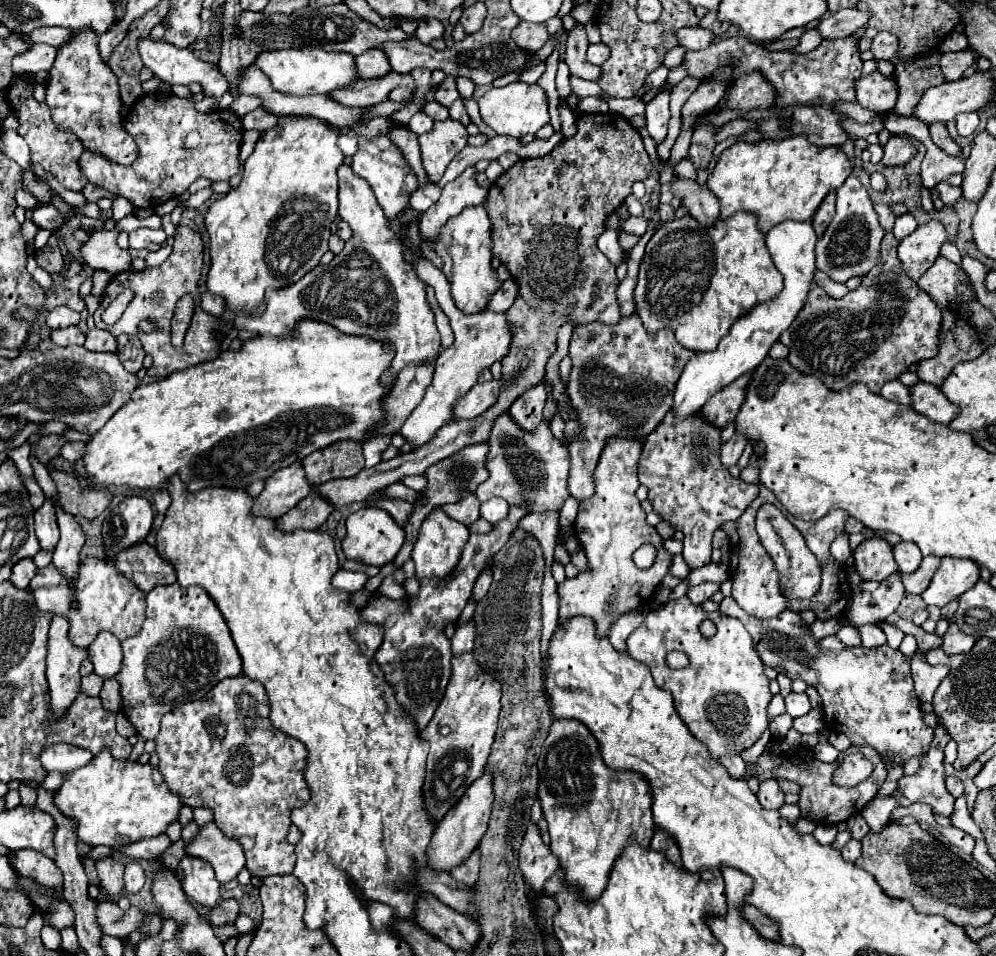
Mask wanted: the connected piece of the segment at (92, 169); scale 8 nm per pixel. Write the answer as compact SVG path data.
M171 92L143 94L131 112L123 118L123 128L133 136L139 156L131 166L121 166L105 160L95 150L85 150L79 158L83 176L117 196L127 198L135 208L157 208L159 204L187 192L197 178L209 178L211 182L229 180L241 168L239 146L243 126L237 114L223 112L197 112L191 98L179 98Z

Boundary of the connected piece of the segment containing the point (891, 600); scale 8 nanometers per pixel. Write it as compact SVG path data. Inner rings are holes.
M895 572L887 580L883 580L875 592L855 594L847 606L845 616L855 626L883 622L889 614L893 614L897 610L903 596L905 596L905 586L903 586L899 574Z

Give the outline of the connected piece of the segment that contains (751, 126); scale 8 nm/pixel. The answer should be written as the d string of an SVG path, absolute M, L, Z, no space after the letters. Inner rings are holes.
M739 118L727 123L723 128L717 130L715 141L719 143L727 137L736 136L748 130L758 131L758 125L754 122L749 122L746 119Z

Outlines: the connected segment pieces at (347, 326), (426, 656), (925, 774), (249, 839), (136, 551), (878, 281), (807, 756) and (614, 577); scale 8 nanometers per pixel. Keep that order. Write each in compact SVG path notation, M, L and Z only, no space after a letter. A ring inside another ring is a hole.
M343 164L339 176L339 216L353 228L353 238L327 266L317 266L299 282L281 290L267 290L265 310L259 316L237 314L235 330L249 330L257 334L283 336L301 318L327 322L343 334L375 338L395 344L395 358L391 368L383 374L383 382L391 384L399 370L407 364L429 362L439 354L439 332L435 314L425 298L427 284L417 278L417 272L403 260L401 242L387 226L387 218L373 198L371 186L353 174Z
M509 506L509 514L493 524L491 532L471 534L469 542L463 548L461 560L449 578L421 578L419 592L415 596L405 596L401 600L391 600L387 596L377 596L367 610L363 610L363 620L377 622L385 626L385 638L381 648L375 654L375 660L385 672L387 682L395 688L397 700L401 706L413 714L419 728L425 728L439 706L449 676L451 676L451 642L443 634L445 626L455 624L461 616L465 604L471 598L473 584L477 576L487 568L489 560L505 546L511 534L517 530L523 516L529 514L529 508Z
M937 728L929 754L921 758L919 770L913 776L899 778L899 792L909 802L925 802L943 816L951 816L955 802L955 798L945 788L943 774L943 748L949 740L949 734L943 728Z
M241 674L241 676L235 676L235 678L225 678L221 684L217 684L207 694L207 698L195 700L195 702L187 702L185 706L165 714L163 720L161 720L161 730L155 736L157 756L159 756L159 772L163 774L165 782L169 784L169 788L181 796L185 806L191 806L191 808L199 808L201 806L201 808L211 808L213 810L215 824L219 826L219 830L225 832L231 838L237 838L241 842L241 846L245 850L245 858L247 858L245 868L249 870L251 876L257 876L257 878L267 878L267 876L273 876L273 874L291 874L293 872L293 866L295 866L295 846L291 846L287 842L287 832L291 828L291 810L295 806L305 806L309 802L309 788L307 788L307 782L303 778L307 750L305 750L305 746L299 740L289 738L289 736L285 736L279 730L277 730L277 734L273 730L265 730L265 720L267 718L269 718L269 698L267 698L265 686L261 686L261 682L251 682L247 676Z
M137 544L121 552L115 560L115 568L143 592L153 590L153 586L173 584L177 580L173 566L165 562L149 544Z
M887 232L881 242L879 264L861 280L859 288L851 290L841 300L827 294L819 296L819 286L811 284L807 304L781 334L781 342L789 348L791 366L803 374L817 376L835 392L863 382L871 392L879 394L885 382L897 380L911 364L937 354L941 310L933 298L919 290L917 282L901 270L897 246L899 240L893 232Z
M771 738L763 750L763 754L757 758L757 762L753 766L747 766L745 770L745 780L749 780L753 774L757 776L757 780L769 780L769 778L787 778L787 780L797 780L801 784L801 800L799 800L799 806L801 806L801 818L807 818L807 820L813 820L813 822L819 822L819 824L839 824L839 822L845 822L849 816L861 812L865 808L867 802L871 802L879 788L883 786L883 782L887 780L887 768L885 764L881 762L879 754L865 746L861 748L861 754L867 756L867 760L873 762L873 774L867 778L867 784L859 784L855 788L843 788L843 786L835 786L831 782L831 776L835 772L835 768L841 764L841 760L845 758L847 752L841 752L839 758L831 764L825 764L821 760L815 758L813 750L809 746L791 746L787 744L783 738Z
M609 438L609 444L605 446L595 470L595 494L589 498L589 502L579 506L579 514L573 524L575 534L587 554L589 568L587 572L579 572L575 578L567 578L557 586L561 624L575 616L589 616L595 622L599 638L609 636L609 628L619 616L633 612L651 600L661 580L669 574L673 558L663 548L663 538L657 534L657 530L647 524L647 514L635 496L639 488L639 456L639 442L627 438ZM647 542L657 548L657 560L649 570L639 570L631 556L641 544Z

